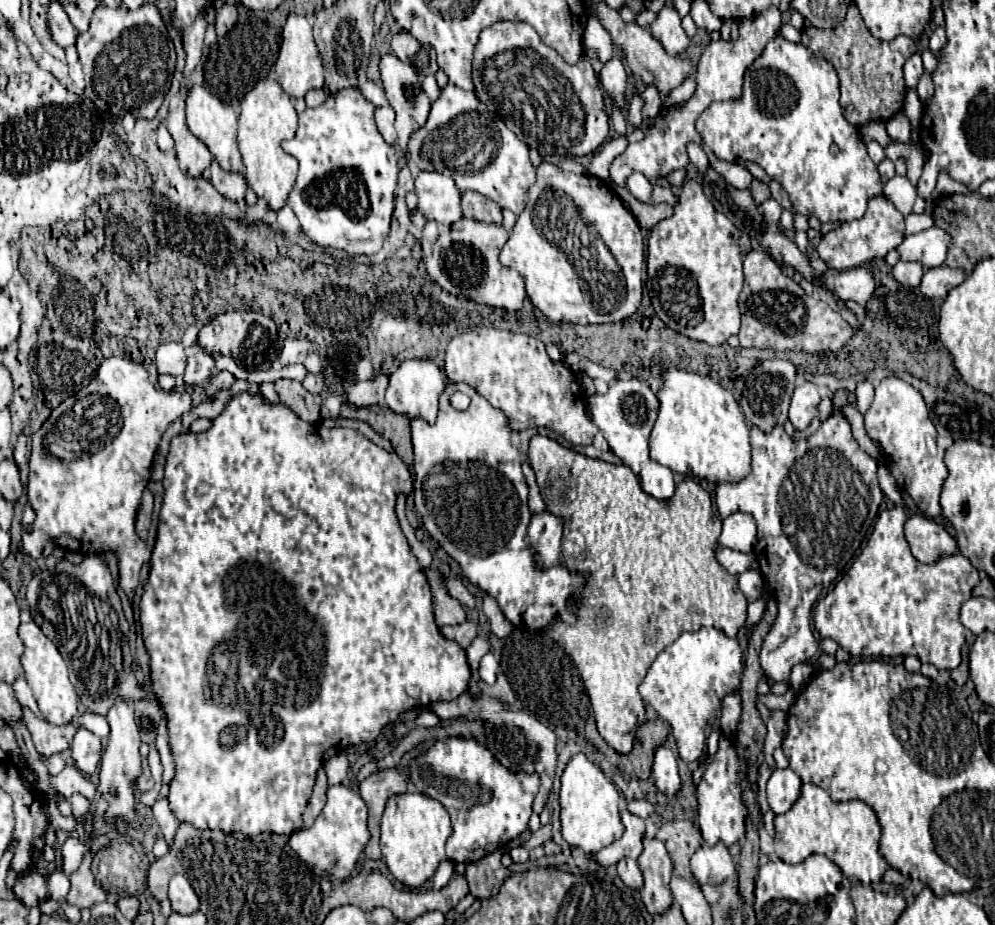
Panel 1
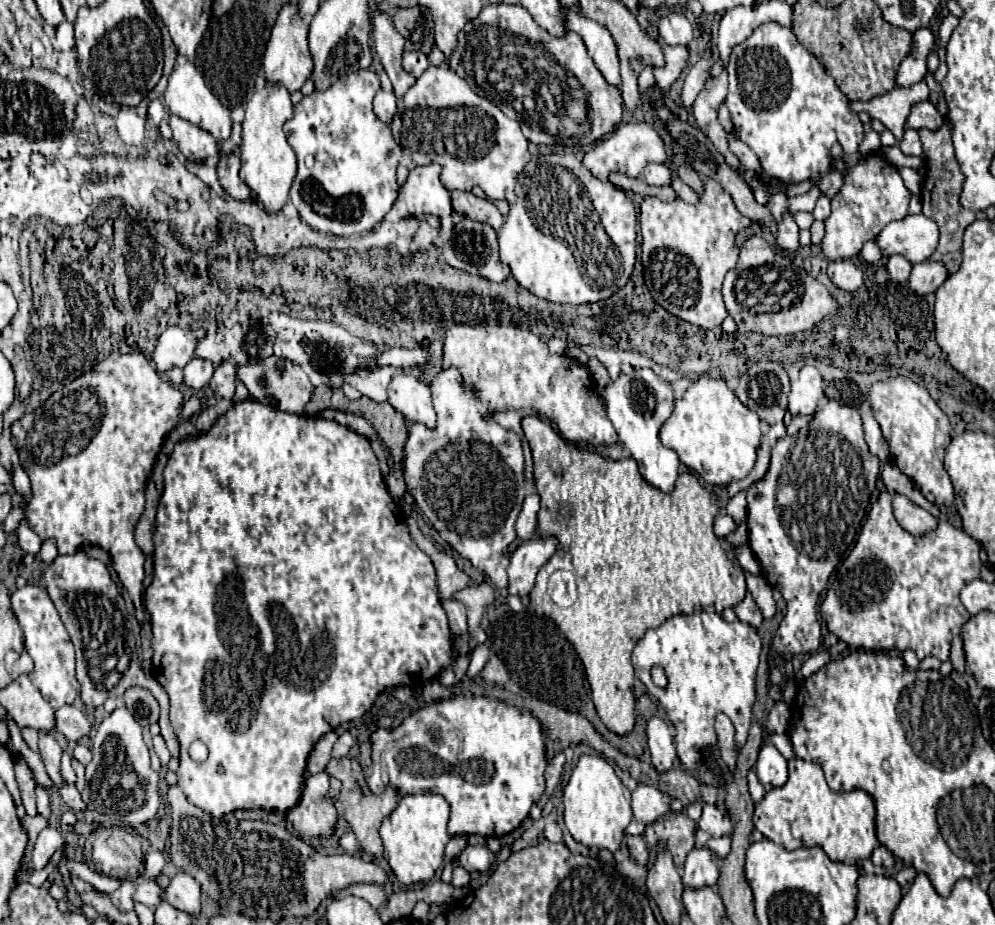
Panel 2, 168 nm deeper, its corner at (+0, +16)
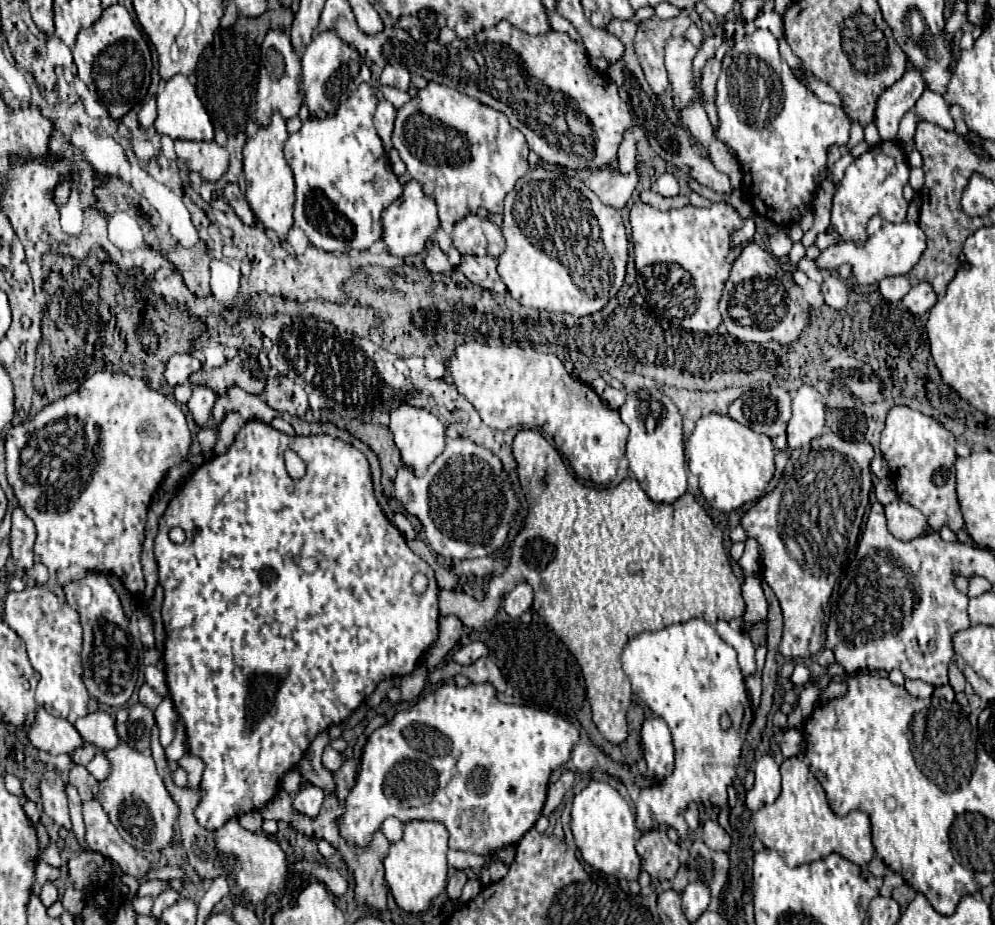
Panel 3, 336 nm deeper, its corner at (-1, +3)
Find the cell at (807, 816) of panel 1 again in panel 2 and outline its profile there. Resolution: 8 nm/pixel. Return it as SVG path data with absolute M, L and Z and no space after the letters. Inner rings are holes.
M792 758L788 760L788 782L780 788L772 788L756 802L752 822L756 830L788 852L802 846L820 846L830 860L860 862L870 858L872 850L878 846L874 818L874 802L864 790L834 794L818 764Z

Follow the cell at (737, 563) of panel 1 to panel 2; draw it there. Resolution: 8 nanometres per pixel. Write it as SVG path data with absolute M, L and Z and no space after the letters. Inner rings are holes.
M728 514L716 516L716 522L714 522L714 534L716 536L728 536L734 530L736 530L736 522L732 516L728 516Z

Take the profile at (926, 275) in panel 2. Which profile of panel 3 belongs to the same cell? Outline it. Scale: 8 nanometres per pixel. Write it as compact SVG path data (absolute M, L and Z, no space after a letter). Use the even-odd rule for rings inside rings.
M927 281L913 285L911 291L903 297L903 305L915 315L927 313L935 303L937 303L937 295L931 289L931 285L927 285Z

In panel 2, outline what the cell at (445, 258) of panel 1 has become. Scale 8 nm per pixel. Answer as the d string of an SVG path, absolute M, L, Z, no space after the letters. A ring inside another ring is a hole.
M452 214L450 222L442 222L440 230L440 250L444 254L444 260L458 270L466 270L470 274L482 276L492 282L504 282L510 276L510 268L500 262L498 258L498 240L496 232L488 224L474 222L462 214Z

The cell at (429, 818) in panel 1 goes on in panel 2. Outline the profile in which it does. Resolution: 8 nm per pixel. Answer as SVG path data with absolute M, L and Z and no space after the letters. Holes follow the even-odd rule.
M422 792L402 796L394 812L382 822L380 838L384 842L390 868L400 884L408 886L416 882L428 882L434 878L434 874L442 866L444 846L450 840L446 832L448 816L450 816L450 804L446 804L442 796Z

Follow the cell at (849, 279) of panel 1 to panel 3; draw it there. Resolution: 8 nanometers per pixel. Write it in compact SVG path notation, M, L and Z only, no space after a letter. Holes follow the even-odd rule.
M825 273L823 295L825 295L825 303L833 309L843 309L847 305L847 299L849 299L849 291L847 291L845 281L833 273Z

